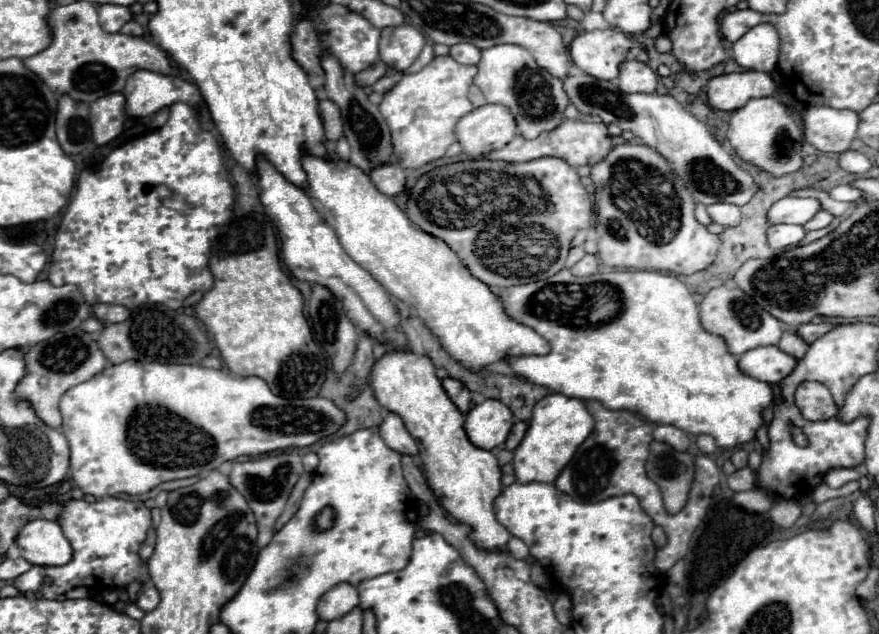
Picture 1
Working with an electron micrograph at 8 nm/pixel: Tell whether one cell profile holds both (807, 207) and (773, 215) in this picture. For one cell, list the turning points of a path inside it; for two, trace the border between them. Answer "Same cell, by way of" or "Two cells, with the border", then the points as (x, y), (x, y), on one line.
Same cell, by way of (777, 214)

